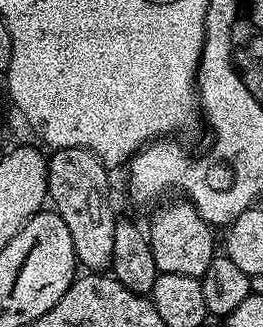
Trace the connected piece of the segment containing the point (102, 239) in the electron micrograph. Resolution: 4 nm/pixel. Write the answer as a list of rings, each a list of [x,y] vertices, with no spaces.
[[[76,147],[53,150],[46,163],[49,204],[64,219],[68,235],[72,235],[77,264],[86,271],[106,271],[113,263],[112,231],[116,214],[110,210],[110,197],[106,194],[106,173],[107,166],[96,154]]]

